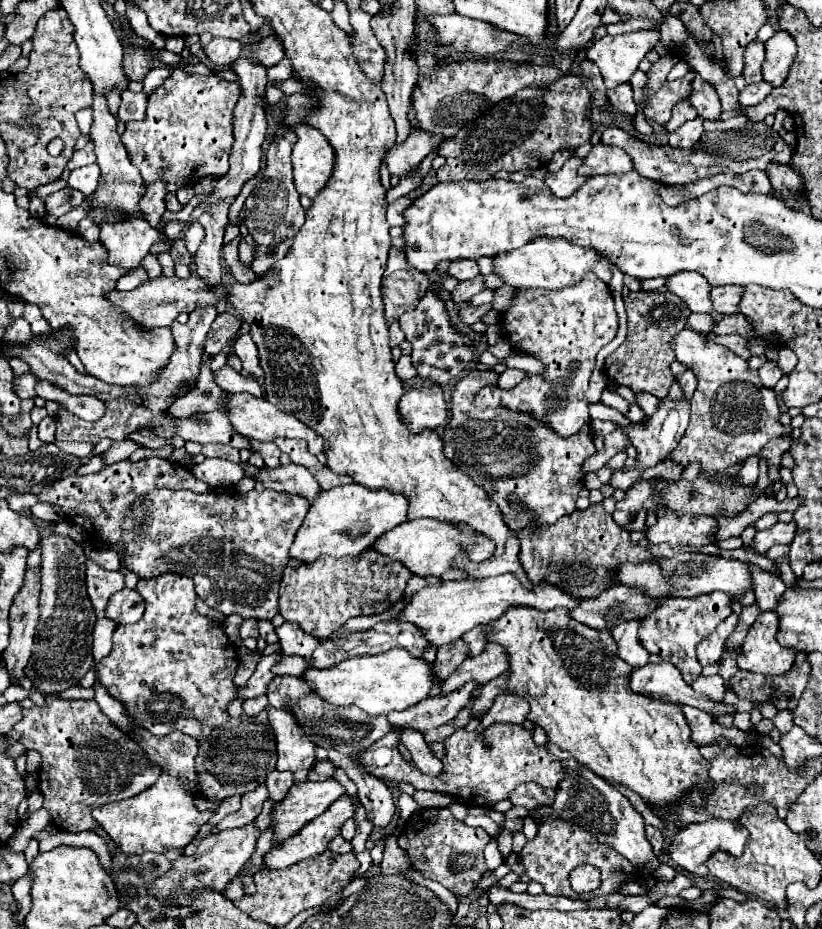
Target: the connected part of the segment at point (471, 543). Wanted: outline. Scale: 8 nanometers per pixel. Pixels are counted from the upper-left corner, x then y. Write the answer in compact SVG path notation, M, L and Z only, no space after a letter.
M421 518L421 520L401 522L393 530L387 530L369 548L383 556L389 556L391 560L401 562L407 570L411 570L417 576L441 576L443 572L451 570L451 560L459 554L459 550L467 552L467 558L471 562L483 562L491 556L495 544L491 544L491 540L479 536L477 532L471 532L469 528L461 530L449 522Z

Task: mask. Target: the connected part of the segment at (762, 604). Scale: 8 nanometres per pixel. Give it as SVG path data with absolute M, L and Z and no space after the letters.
M747 564L747 568L749 568L749 574L751 574L751 584L753 584L753 592L757 596L759 608L761 610L773 610L777 600L779 600L779 594L783 594L787 586L783 584L781 578L763 572L755 564Z

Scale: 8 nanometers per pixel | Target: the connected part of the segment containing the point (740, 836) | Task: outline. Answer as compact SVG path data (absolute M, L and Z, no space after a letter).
M709 818L707 822L701 822L701 824L689 824L687 828L681 828L673 842L669 844L667 852L671 856L671 860L681 866L683 870L687 870L689 874L693 876L706 876L709 873L707 866L705 866L705 860L711 852L715 852L717 848L723 848L727 852L743 852L745 844L747 844L749 836L747 836L747 830L745 828L737 828L737 824L733 820L719 820L719 818Z

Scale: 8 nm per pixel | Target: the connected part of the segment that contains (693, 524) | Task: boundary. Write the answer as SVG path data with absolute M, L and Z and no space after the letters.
M665 510L657 512L657 524L647 532L647 540L653 544L669 544L669 546L707 546L715 544L715 534L717 534L717 520L701 516L699 520L691 516L677 518L675 512L667 514Z

